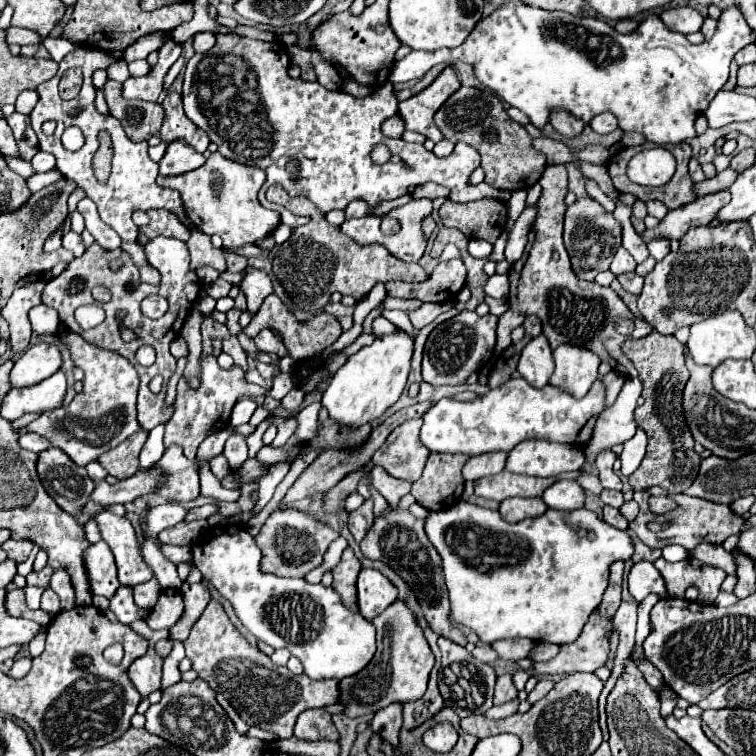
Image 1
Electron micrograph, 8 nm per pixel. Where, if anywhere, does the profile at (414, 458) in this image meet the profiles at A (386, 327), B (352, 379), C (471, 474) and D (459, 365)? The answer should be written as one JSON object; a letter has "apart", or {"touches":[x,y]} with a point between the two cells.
{"A":"apart","B":"apart","C":"apart","D":"apart"}

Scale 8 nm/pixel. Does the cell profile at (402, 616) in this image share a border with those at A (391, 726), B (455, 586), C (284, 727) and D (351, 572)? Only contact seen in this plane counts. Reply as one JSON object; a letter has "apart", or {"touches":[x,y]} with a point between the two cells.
{"A":{"touches":[387,706]},"B":"apart","C":{"touches":[337,691]},"D":"apart"}

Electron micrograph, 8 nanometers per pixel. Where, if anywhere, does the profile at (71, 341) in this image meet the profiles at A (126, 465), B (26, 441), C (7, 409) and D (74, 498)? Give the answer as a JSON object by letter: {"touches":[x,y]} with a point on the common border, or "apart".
{"A":{"touches":[119,444]},"B":{"touches":[38,434]},"C":{"touches":[52,410]},"D":{"touches":[68,456]}}

